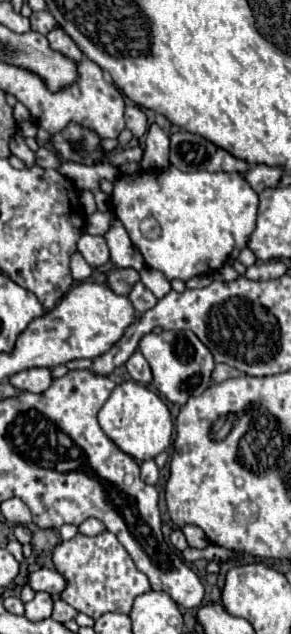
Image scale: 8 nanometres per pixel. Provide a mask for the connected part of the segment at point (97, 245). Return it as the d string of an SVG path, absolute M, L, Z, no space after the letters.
M84 234L84 236L78 240L78 252L84 256L84 260L86 260L92 268L98 268L98 266L106 264L108 258L110 258L106 240L104 240L102 236Z

